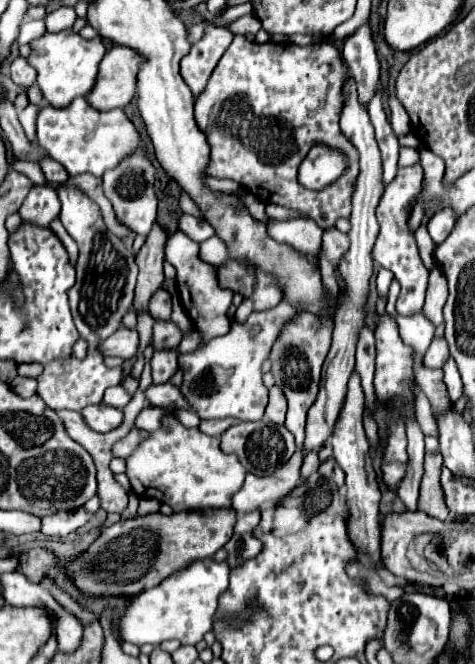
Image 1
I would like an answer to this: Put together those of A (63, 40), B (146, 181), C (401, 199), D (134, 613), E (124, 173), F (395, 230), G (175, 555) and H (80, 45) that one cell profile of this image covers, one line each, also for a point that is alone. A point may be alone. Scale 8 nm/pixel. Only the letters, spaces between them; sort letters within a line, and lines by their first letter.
A H
B E
C F
D
G

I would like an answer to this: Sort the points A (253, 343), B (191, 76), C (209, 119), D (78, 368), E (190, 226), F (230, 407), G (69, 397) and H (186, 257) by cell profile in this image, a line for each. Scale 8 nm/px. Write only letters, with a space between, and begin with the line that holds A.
A F
B
C
D G
E
H

